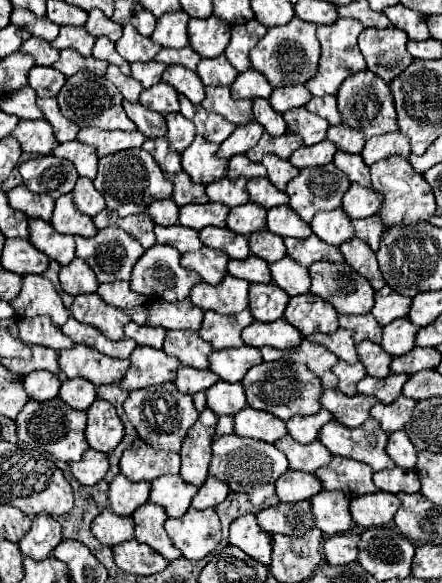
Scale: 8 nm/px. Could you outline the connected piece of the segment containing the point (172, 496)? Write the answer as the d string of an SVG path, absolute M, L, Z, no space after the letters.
M160 476L152 482L150 502L162 506L170 518L182 518L194 494L196 488L186 484L180 476Z

